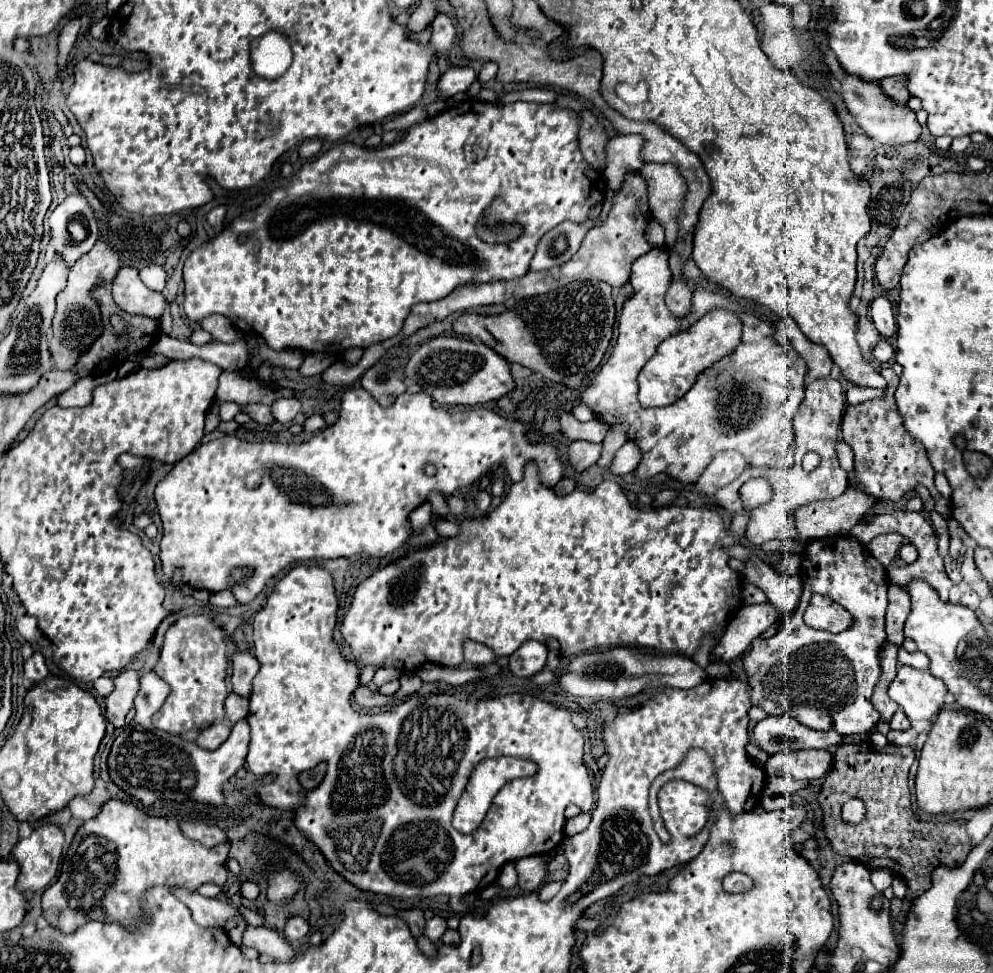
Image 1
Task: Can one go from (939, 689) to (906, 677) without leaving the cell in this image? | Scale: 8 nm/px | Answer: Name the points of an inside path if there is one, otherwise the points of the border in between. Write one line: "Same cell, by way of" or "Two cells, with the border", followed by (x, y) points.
Same cell, by way of (926, 697)

